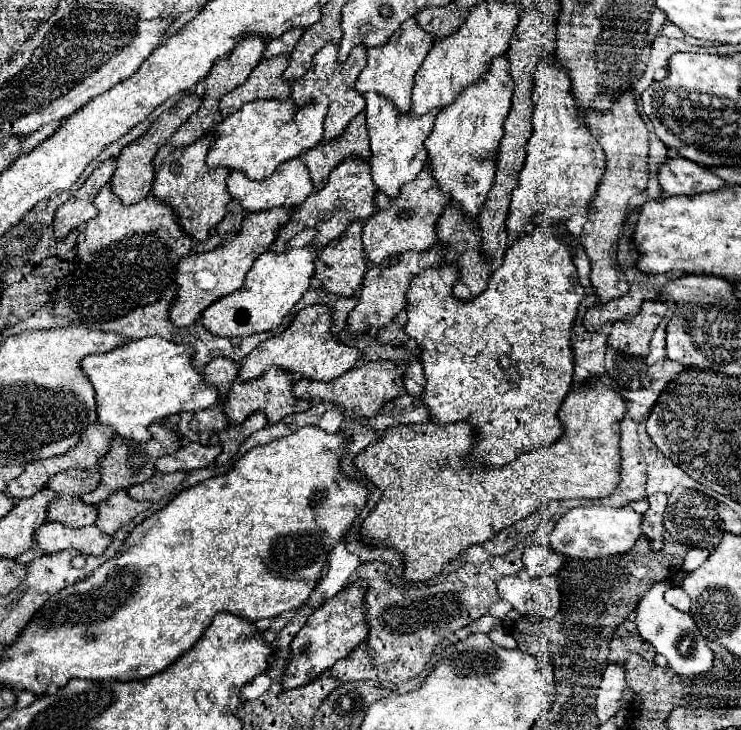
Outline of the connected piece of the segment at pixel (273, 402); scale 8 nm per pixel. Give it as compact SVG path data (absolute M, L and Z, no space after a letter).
M271 368L271 372L263 374L257 380L251 380L251 382L239 382L239 380L235 380L227 395L224 408L229 424L241 424L247 416L251 416L257 410L265 410L265 416L267 416L269 424L277 424L277 420L283 420L285 416L289 416L293 412L305 412L305 410L309 410L311 408L309 400L299 400L299 398L295 398L291 394L291 386L293 386L291 378L293 376L287 374L287 372L283 372L283 370Z

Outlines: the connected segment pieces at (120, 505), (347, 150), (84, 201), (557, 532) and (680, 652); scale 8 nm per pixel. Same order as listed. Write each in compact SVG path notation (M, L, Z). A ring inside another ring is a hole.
M125 490L115 492L113 496L109 496L109 500L105 500L101 506L97 506L95 526L101 528L101 532L113 536L113 532L119 526L131 522L139 512L147 510L149 506L151 506L151 502L131 500Z
M357 114L349 126L345 128L345 132L331 140L331 142L321 142L319 146L307 150L305 154L301 154L301 162L307 166L311 182L317 190L325 187L328 182L330 172L341 162L345 162L347 158L361 158L367 160L367 156L371 156L369 152L369 136L365 130L365 114Z
M109 158L89 174L85 184L65 204L57 208L53 220L53 234L57 236L57 240L63 240L71 230L77 230L81 224L97 216L97 208L91 204L91 200L109 182L113 172L115 158Z
M591 504L571 508L565 516L559 518L559 522L551 532L551 546L567 556L591 560L613 554L625 554L629 548L635 546L639 536L641 536L641 514L637 514L631 506L613 508L603 504L601 506Z
M664 580L655 584L637 604L637 628L639 634L659 652L667 658L667 666L677 672L679 676L695 676L703 674L709 668L713 668L713 650L707 646L707 640L701 636L697 630L695 620L687 614L681 612L673 606L669 606L664 600L664 593L671 587L669 580Z

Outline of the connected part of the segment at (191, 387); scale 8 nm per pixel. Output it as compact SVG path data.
M157 336L129 340L107 354L83 358L81 370L95 388L99 422L113 428L121 438L145 442L149 424L171 414L199 412L213 406L217 402L217 390L203 382L191 360L191 346L173 344Z

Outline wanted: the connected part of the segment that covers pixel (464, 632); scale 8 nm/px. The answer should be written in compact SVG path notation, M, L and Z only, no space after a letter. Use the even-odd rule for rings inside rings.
M481 616L481 618L477 618L473 624L457 630L455 634L457 634L459 640L465 640L469 634L475 634L475 632L489 634L491 630L495 630L495 628L499 628L499 626L501 626L501 620L497 620L497 618L493 618L493 616Z

